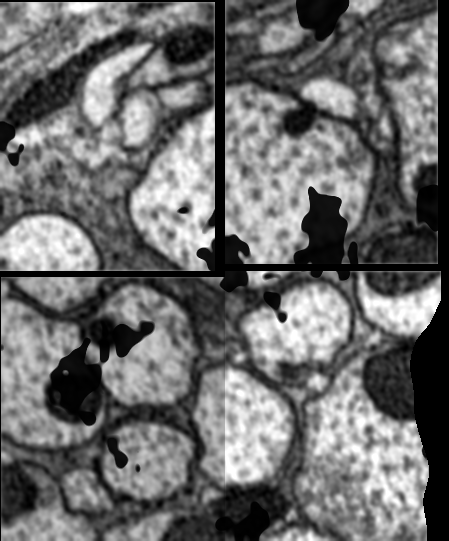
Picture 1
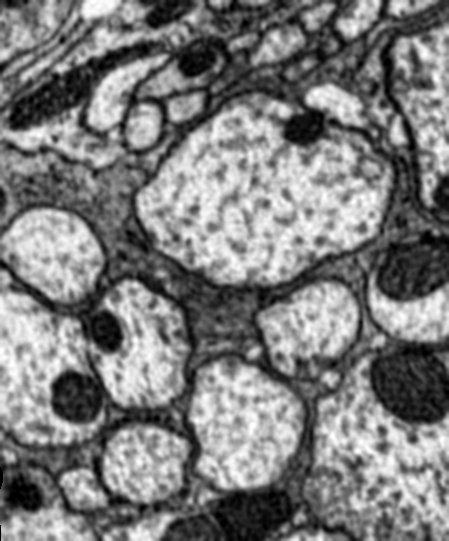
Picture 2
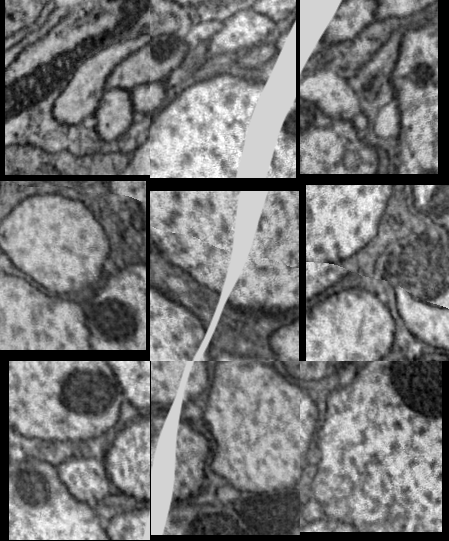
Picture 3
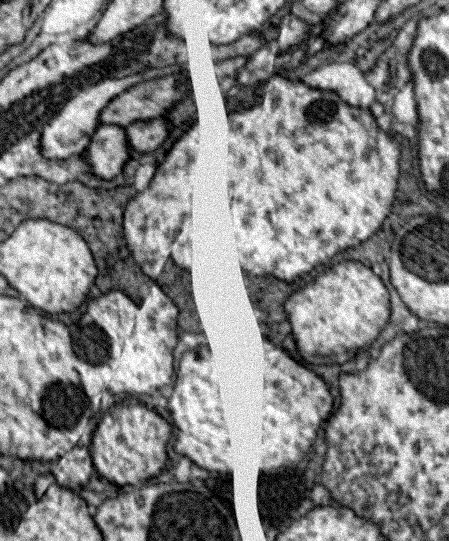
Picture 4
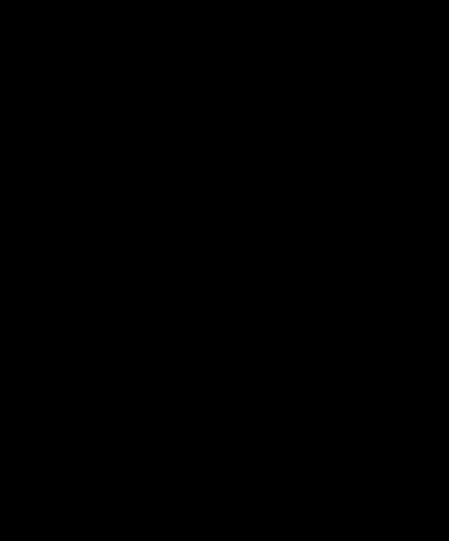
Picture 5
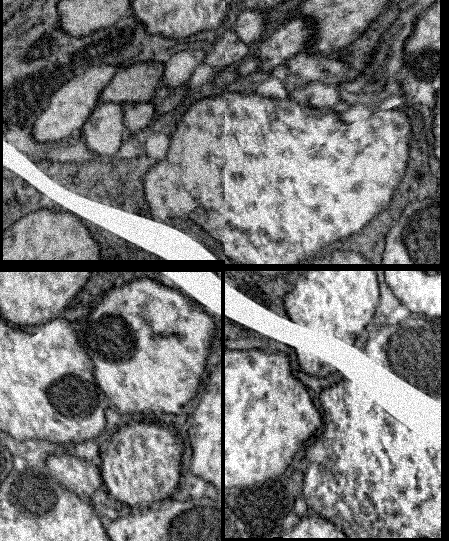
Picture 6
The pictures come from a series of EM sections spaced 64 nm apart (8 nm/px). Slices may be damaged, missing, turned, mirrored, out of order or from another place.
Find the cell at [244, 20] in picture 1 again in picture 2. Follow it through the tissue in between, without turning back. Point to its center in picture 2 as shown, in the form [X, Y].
[243, 43]

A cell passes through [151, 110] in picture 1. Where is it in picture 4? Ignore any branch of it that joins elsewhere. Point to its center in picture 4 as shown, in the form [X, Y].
[105, 157]

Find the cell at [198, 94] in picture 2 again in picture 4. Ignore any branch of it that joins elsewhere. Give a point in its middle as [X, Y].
[145, 137]

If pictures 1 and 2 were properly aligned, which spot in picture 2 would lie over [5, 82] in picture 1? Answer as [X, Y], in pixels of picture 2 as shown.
[20, 81]

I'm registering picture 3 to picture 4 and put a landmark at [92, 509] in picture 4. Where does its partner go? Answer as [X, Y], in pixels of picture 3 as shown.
[105, 519]

